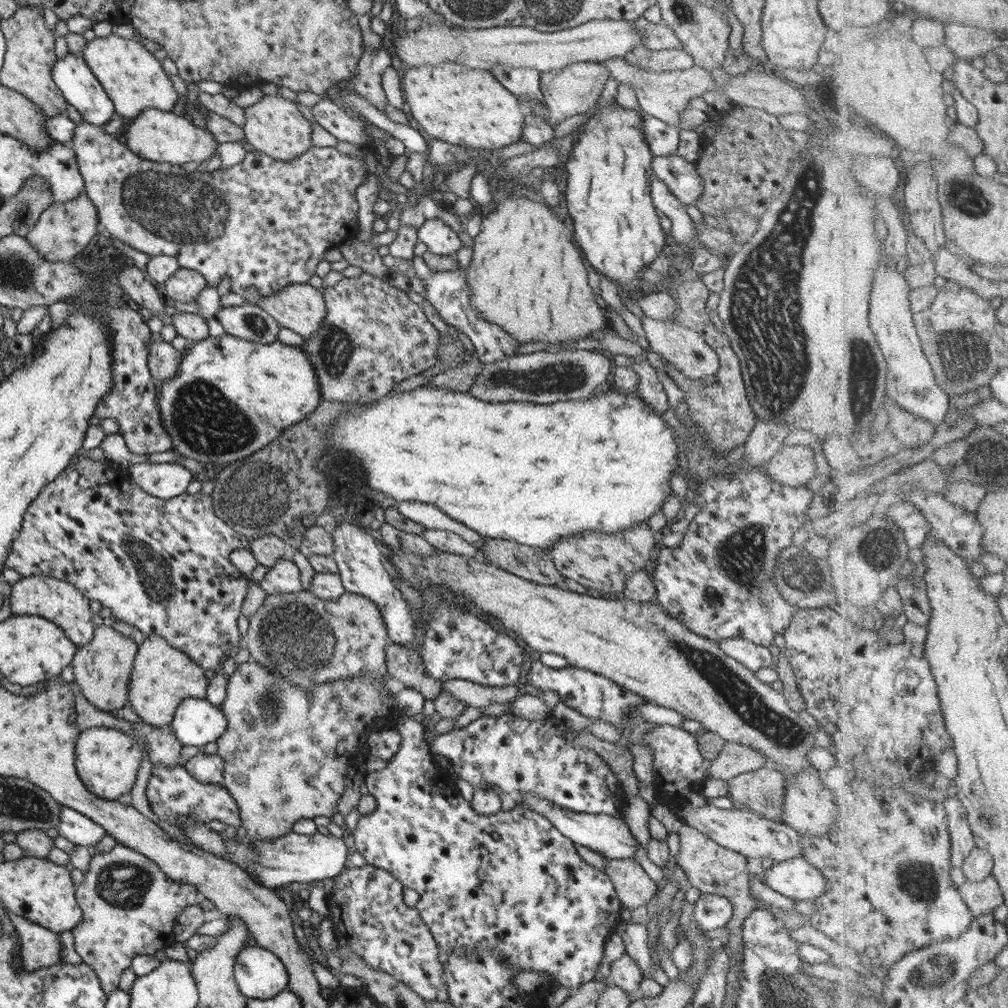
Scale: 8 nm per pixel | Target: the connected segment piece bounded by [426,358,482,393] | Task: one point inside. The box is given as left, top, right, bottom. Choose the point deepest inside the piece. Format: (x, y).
(459, 379)

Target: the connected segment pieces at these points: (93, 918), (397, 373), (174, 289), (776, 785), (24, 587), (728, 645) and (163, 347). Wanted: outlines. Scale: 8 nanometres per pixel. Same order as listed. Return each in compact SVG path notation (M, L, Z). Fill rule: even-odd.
M115 844L108 852L92 855L83 880L74 889L74 895L82 914L81 920L70 930L74 949L82 963L91 967L106 996L118 988L120 976L134 956L152 956L156 950L174 942L172 928L177 915L186 906L198 902L197 890L192 884L171 880L152 860L121 844Z
M363 272L357 277L341 277L333 286L324 288L322 297L326 313L323 324L299 346L314 368L321 400L346 404L369 403L391 393L393 386L401 380L417 376L436 364L440 335L427 321L421 306L409 301L405 294Z
M177 267L177 270L163 283L165 296L171 302L191 302L207 286L199 272Z
M766 765L730 778L728 795L736 808L780 821L785 785L785 771Z
M44 575L20 577L9 588L9 610L11 615L41 616L56 624L64 635L77 647L91 640L95 625L91 622L88 600L72 584Z
M737 637L718 640L717 644L727 656L736 660L739 664L743 664L743 667L748 670L755 672L761 668L770 667L771 652L769 652L767 646L753 644L748 640Z
M150 340L147 364L151 380L157 385L172 379L178 372L181 355L182 353L177 352L168 342Z

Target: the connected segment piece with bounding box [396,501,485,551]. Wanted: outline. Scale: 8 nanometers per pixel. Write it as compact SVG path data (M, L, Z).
M405 501L399 502L396 509L401 516L411 520L411 522L415 522L415 524L421 524L424 529L441 530L457 534L457 536L478 551L483 546L485 538L481 538L480 535L477 535L477 533L461 524L461 522L449 518L449 516L443 514L432 504Z

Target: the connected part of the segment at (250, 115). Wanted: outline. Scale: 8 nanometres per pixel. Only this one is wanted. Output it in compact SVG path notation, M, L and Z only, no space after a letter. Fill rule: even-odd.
M279 95L266 96L244 108L244 138L254 150L270 156L273 160L289 161L302 155L311 146L312 133L309 122L297 111L294 101Z

